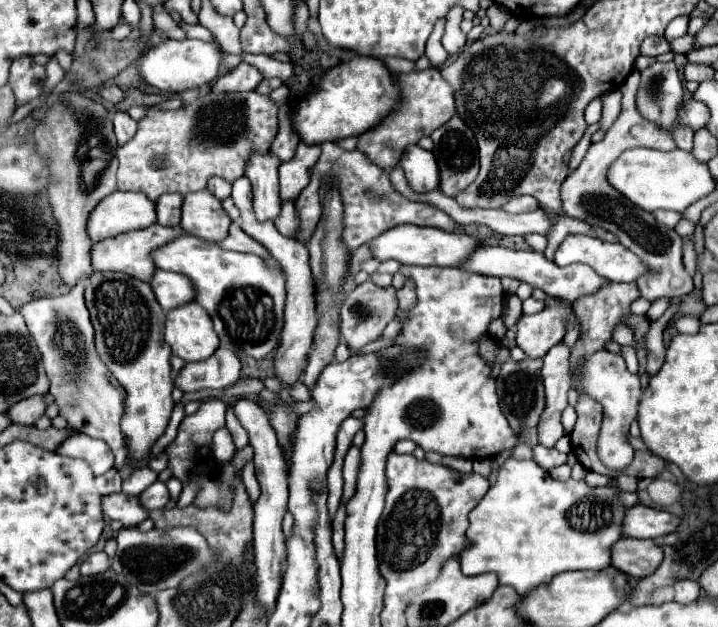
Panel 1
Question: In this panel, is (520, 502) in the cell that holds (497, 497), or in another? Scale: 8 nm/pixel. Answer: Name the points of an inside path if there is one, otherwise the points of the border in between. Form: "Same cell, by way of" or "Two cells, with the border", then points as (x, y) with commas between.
Same cell, by way of (508, 506)

